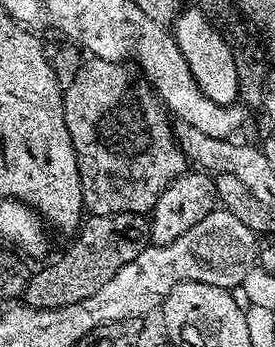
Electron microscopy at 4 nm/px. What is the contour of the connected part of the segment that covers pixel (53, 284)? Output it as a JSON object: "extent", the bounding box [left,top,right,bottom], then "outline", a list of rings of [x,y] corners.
{"extent":[23,213,150,309],"outline":[[[135,213],[89,215],[76,232],[73,244],[50,267],[34,270],[23,296],[24,306],[35,309],[55,309],[87,301],[91,293],[107,285],[123,265],[135,261],[150,242],[149,219]]]}

